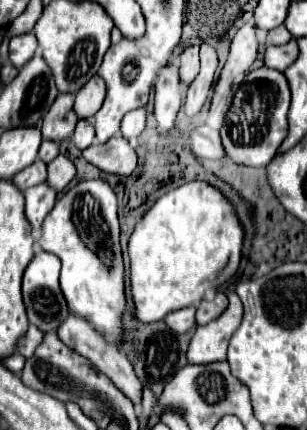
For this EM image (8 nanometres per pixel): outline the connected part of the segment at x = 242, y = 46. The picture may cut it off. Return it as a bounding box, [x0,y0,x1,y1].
[212,21,258,107]

